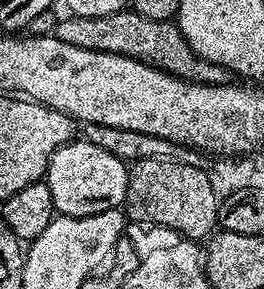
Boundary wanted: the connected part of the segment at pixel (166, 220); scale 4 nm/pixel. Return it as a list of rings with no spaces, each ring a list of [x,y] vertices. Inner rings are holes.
[[[146,155],[137,165],[132,165],[123,211],[138,224],[158,224],[160,228],[170,228],[181,236],[201,242],[218,227],[219,199],[211,188],[208,171],[193,164],[184,164],[179,159]]]

